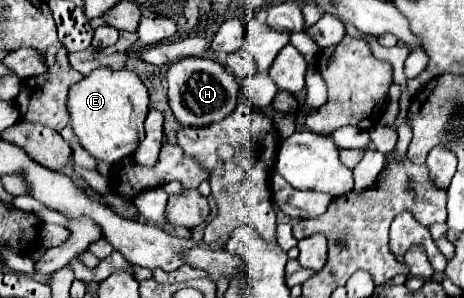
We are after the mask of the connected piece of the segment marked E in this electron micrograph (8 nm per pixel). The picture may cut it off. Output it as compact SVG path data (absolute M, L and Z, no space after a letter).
M109 66L93 70L69 88L65 106L79 144L95 160L115 164L125 156L131 156L145 138L143 122L149 112L149 92L143 80L131 70L113 70Z

